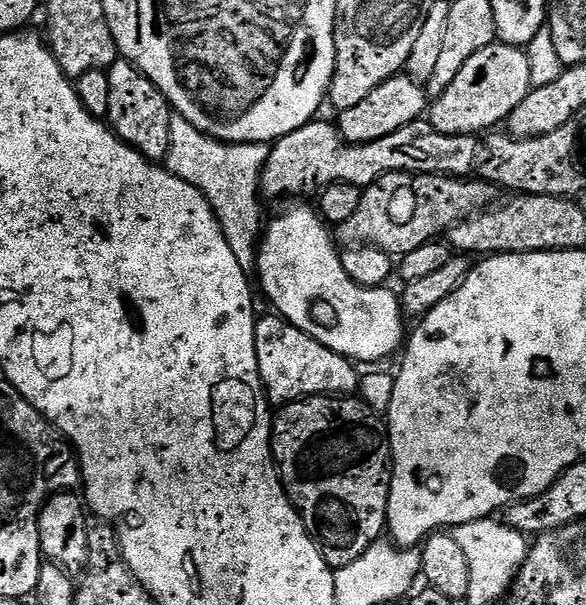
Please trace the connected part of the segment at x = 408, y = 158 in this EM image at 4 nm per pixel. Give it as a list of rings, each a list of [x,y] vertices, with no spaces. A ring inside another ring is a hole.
[[[313,119],[306,122],[298,131],[290,131],[290,135],[280,138],[269,148],[268,158],[264,169],[260,173],[259,192],[276,201],[279,197],[296,199],[299,193],[319,194],[332,185],[359,185],[367,187],[373,185],[382,175],[387,173],[438,173],[449,177],[468,177],[476,168],[478,141],[475,136],[446,135],[438,131],[431,120],[421,119],[386,135],[382,139],[374,139],[365,145],[352,145],[344,137],[335,124],[328,121]]]

